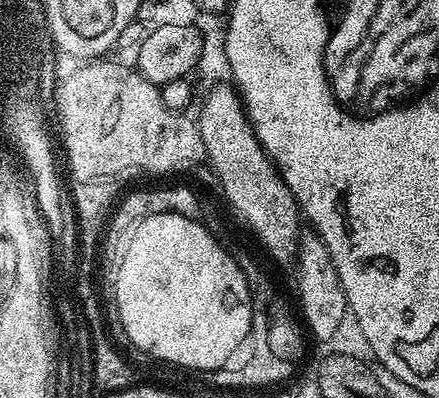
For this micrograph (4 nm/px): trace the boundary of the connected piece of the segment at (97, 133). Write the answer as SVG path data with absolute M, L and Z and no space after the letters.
M106 57L90 64L87 70L80 71L79 75L75 75L74 79L69 79L60 91L59 106L63 117L62 132L67 139L65 159L67 163L71 162L72 176L76 180L93 179L100 175L115 177L115 175L121 174L122 171L133 170L134 167L139 171L152 171L155 175L167 175L170 171L187 171L190 167L197 166L199 162L202 164L206 160L207 154L205 153L205 141L201 141L198 122L192 116L190 119L190 114L169 109L169 105L165 105L165 101L161 97L159 87L154 83L150 83L134 66L126 67L123 63L110 63L110 61L111 59Z

